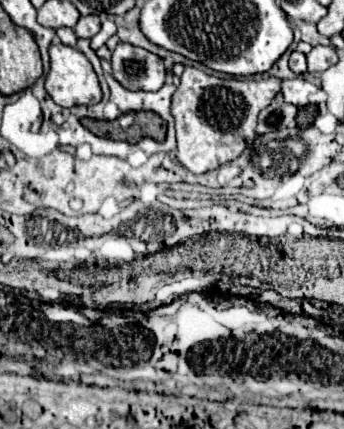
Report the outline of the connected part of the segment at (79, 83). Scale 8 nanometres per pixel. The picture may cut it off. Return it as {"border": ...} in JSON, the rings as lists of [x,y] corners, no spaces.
{"border":[[[54,41],[50,45],[50,73],[46,77],[46,91],[48,95],[62,107],[76,107],[76,105],[92,105],[102,99],[98,77],[90,65],[90,61],[84,57],[82,51],[62,45],[60,41]]]}

